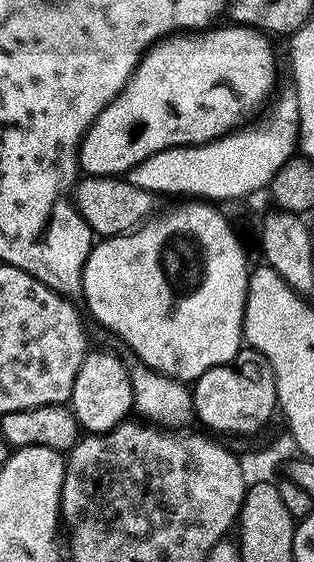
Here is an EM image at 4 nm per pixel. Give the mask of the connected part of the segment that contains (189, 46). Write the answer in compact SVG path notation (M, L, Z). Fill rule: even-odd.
M246 26L219 27L164 36L143 53L135 73L128 78L126 86L113 98L113 102L101 110L77 149L79 167L87 176L122 177L142 160L148 160L166 148L207 144L218 136L234 132L248 119L246 116L262 102L275 76L275 56L267 41L270 39L264 33Z

